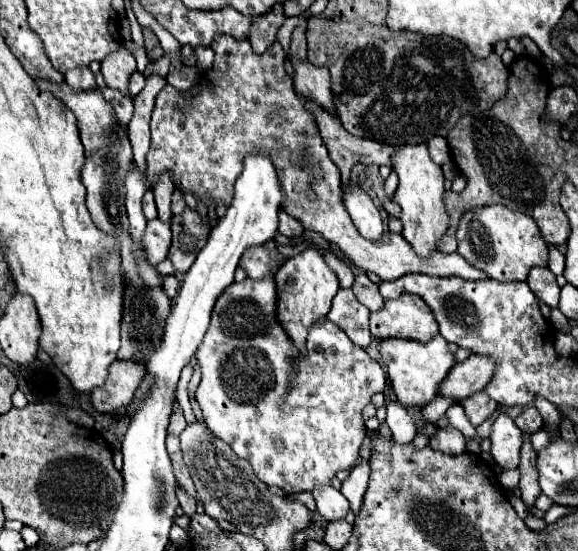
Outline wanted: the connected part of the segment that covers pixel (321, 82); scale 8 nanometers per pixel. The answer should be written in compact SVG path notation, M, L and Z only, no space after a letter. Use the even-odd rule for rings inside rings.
M295 61L293 67L295 67L295 91L335 115L335 103L333 103L333 93L331 93L331 83L329 83L329 69L315 67L309 61L305 63Z

